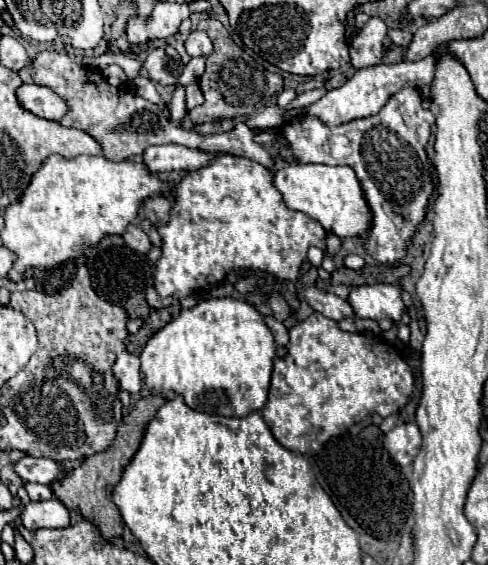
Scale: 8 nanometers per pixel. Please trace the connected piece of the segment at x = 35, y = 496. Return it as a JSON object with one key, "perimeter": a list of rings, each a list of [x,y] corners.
{"perimeter":[[[26,482],[26,484],[24,484],[24,488],[26,488],[26,492],[28,492],[30,500],[50,500],[50,498],[54,498],[54,494],[52,494],[50,486]]]}

